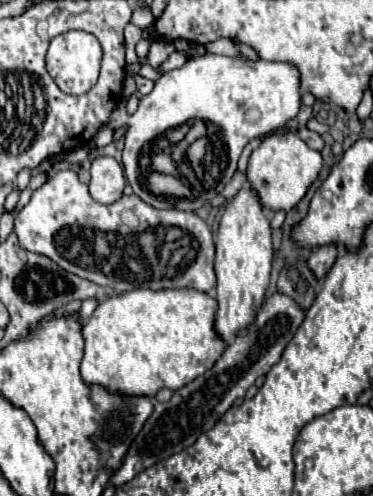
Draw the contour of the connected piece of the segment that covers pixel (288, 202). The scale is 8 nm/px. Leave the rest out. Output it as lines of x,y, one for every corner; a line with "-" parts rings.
273,133
261,141
261,145
251,153
247,179
257,191
261,205
271,211
291,211
307,193
307,189
319,177
323,167
321,153
311,149
297,133

